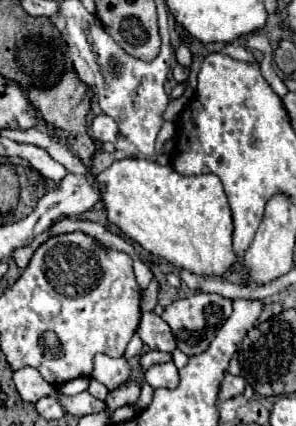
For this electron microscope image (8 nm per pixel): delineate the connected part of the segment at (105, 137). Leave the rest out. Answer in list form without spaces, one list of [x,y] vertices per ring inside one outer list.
[[[105,114],[95,116],[89,130],[91,130],[91,136],[99,142],[113,142],[117,136],[117,124]]]

